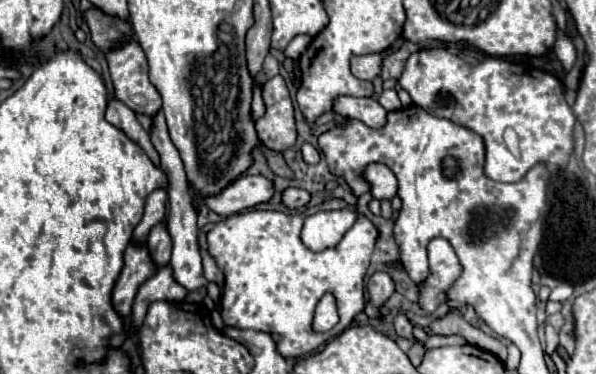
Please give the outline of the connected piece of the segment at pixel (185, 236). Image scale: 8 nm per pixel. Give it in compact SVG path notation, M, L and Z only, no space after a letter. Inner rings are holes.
M158 113L154 117L154 129L150 133L152 137L152 145L156 147L160 161L162 161L162 171L168 175L170 179L170 187L168 187L168 197L170 197L170 215L168 215L168 231L172 237L172 259L170 265L174 269L174 279L184 285L188 291L194 291L200 287L206 286L208 281L202 273L202 261L200 261L200 253L198 253L198 227L196 227L196 209L194 209L194 197L188 191L188 179L186 179L186 171L184 171L184 163L180 159L178 149L174 147L174 143L170 141L168 129L166 129L166 121L164 115Z

